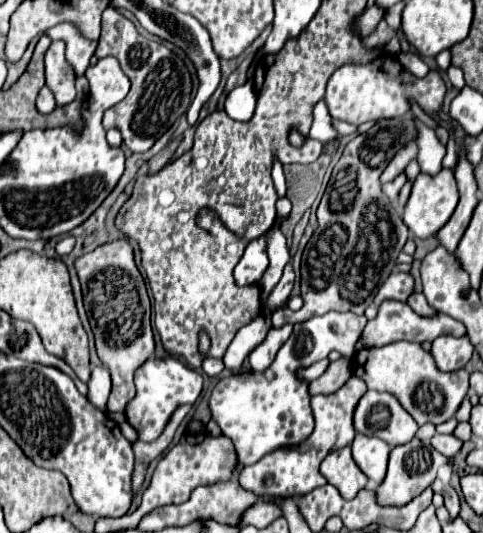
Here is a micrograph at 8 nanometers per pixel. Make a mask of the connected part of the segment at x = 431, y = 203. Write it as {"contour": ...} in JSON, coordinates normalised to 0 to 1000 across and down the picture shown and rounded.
{"contour":[[[917,315],[909,326],[888,330],[888,326],[867,326],[855,341],[855,356],[851,368],[839,383],[839,398],[834,398],[834,417],[843,420],[847,435],[859,447],[888,447],[896,443],[938,402],[942,386],[946,386],[946,345],[938,334],[938,323]]]}

